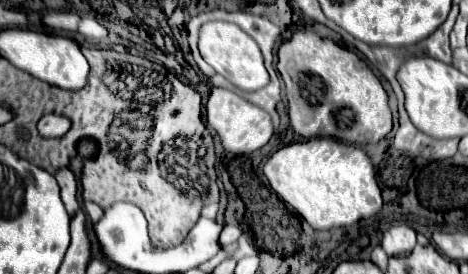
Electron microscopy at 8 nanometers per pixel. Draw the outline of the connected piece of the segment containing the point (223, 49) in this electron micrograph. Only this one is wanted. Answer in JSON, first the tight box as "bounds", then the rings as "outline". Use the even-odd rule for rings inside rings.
{"bounds":[199,21,269,91],"outline":[[[209,21],[199,29],[199,53],[201,57],[227,81],[231,81],[235,87],[243,91],[257,91],[269,83],[269,73],[263,65],[261,51],[257,49],[257,43],[241,31],[233,23],[225,21]]]}

